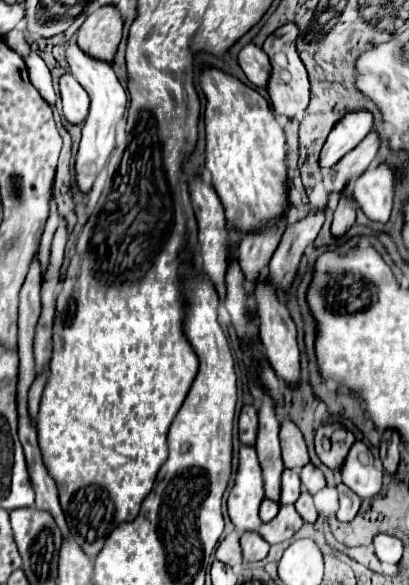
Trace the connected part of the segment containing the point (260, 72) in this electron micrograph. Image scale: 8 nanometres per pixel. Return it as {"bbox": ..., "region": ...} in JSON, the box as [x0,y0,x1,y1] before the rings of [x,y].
{"bbox":[238,44,270,86],"region":[[[246,44],[238,54],[238,64],[254,86],[266,86],[270,74],[270,60],[262,48]]]}

